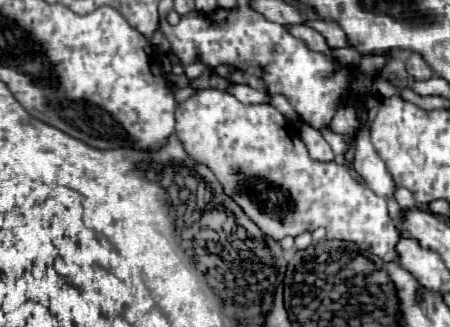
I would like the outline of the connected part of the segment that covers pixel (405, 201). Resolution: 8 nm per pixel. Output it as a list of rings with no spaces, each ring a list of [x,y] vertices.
[[[396,187],[396,191],[394,191],[394,199],[398,201],[400,207],[416,207],[414,197],[412,197],[410,191],[406,191],[404,187]]]

